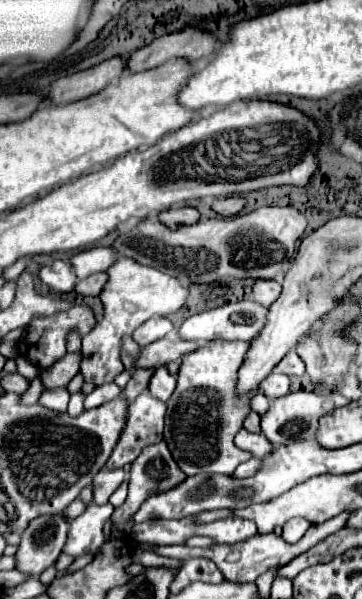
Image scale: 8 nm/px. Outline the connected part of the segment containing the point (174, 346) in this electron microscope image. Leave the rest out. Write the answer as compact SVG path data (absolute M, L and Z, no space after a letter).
M168 337L160 339L160 341L154 341L146 347L142 347L136 363L134 363L134 369L142 369L142 367L162 367L170 361L180 361L186 353L194 351L196 349L196 343L192 341L172 341Z

